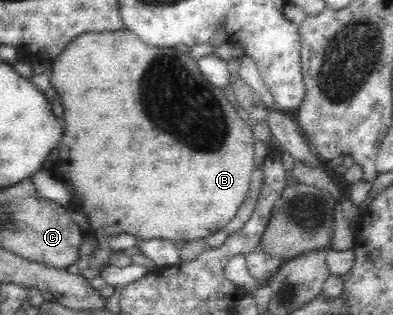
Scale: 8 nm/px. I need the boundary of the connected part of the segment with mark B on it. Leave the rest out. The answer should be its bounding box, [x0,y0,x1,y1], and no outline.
[50,29,257,279]

